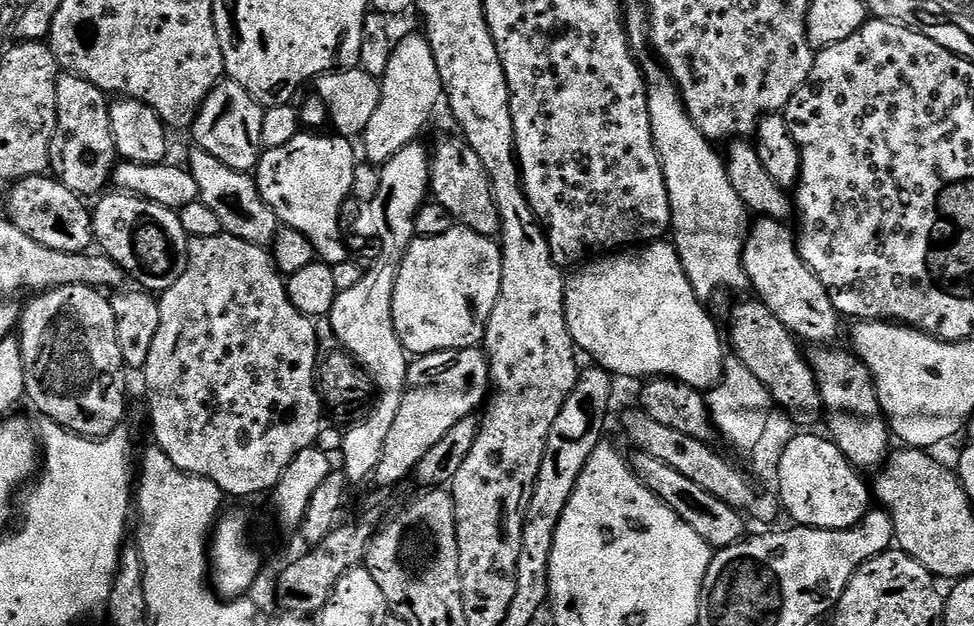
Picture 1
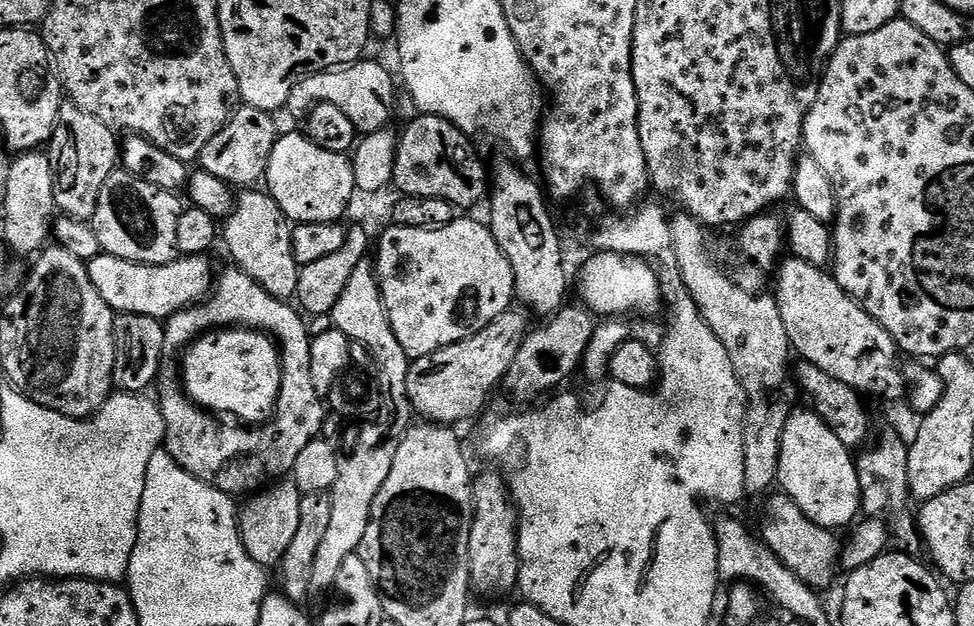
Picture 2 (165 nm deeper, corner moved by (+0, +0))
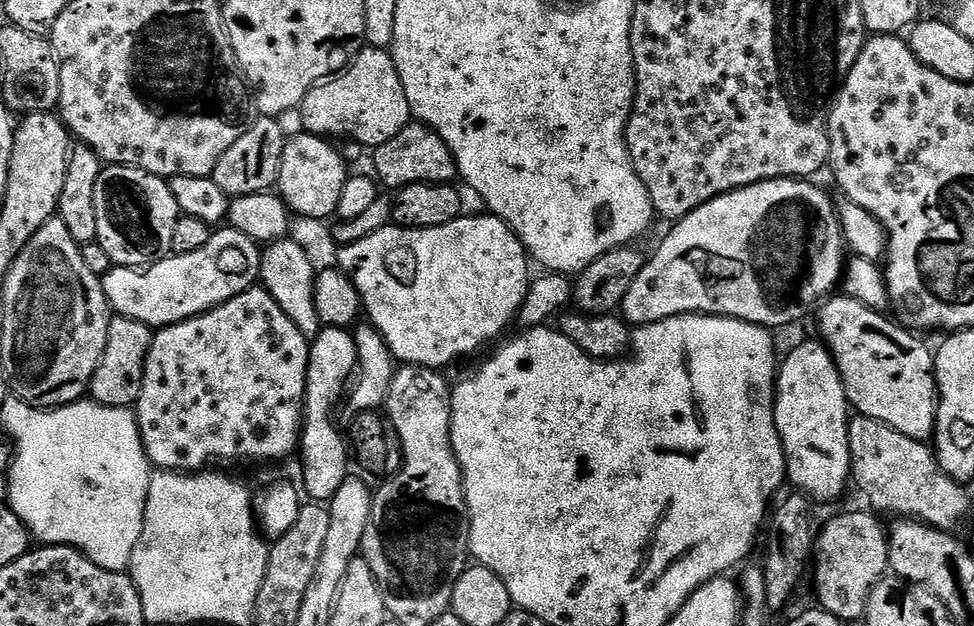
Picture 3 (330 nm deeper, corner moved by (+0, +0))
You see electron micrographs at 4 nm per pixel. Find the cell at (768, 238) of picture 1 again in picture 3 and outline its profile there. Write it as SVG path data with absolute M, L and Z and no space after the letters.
M836 294L819 305L820 312L820 333L819 339L822 341L828 352L836 359L836 368L840 371L840 377L844 379L844 388L848 391L848 403L861 416L869 416L878 422L882 422L886 426L890 426L894 430L898 430L898 434L906 434L906 438L914 438L915 440L927 441L933 435L936 426L936 408L937 408L937 387L935 374L934 352L928 349L922 341L919 340L915 331L909 330L903 323L895 324L892 320L887 320L883 311L876 311L863 305L862 302L856 301L854 298L845 294Z

